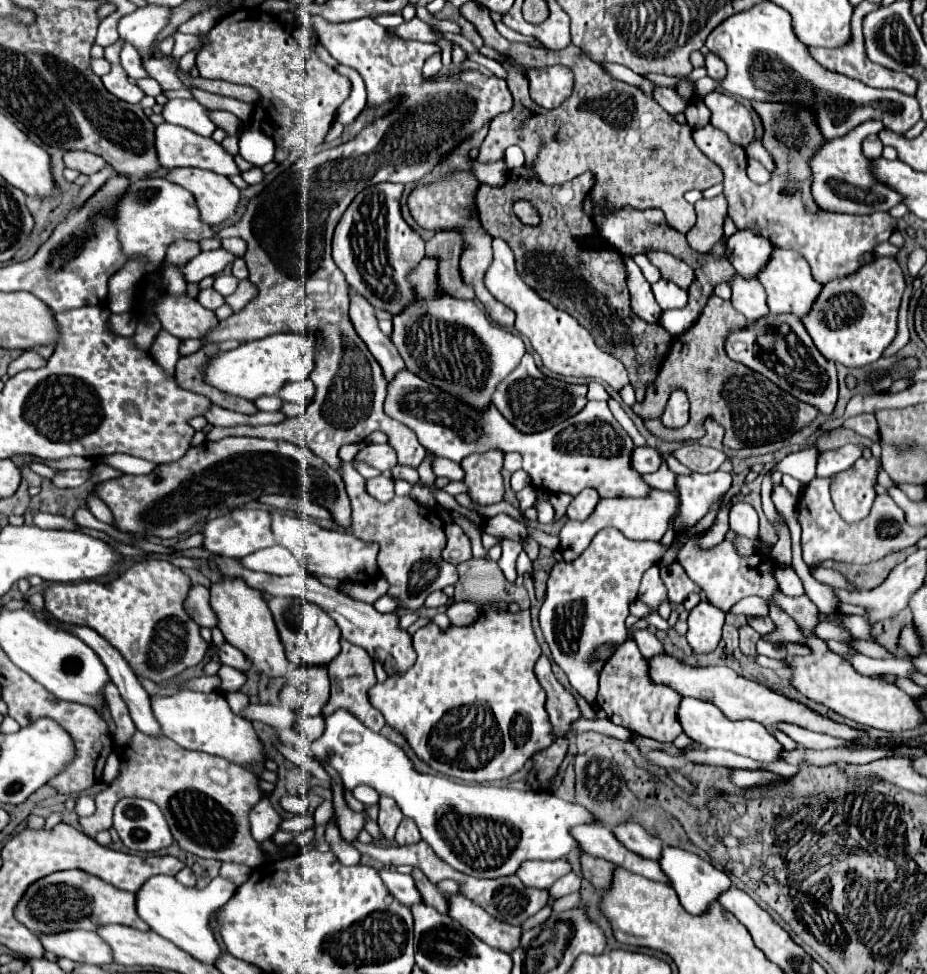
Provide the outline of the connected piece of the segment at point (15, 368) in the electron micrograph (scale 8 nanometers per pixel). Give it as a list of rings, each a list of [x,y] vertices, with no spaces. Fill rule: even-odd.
[[[30,349],[30,351],[24,351],[18,359],[14,359],[10,363],[8,375],[16,375],[16,373],[20,373],[24,369],[40,369],[44,365],[46,365],[46,359],[42,359],[36,349]]]

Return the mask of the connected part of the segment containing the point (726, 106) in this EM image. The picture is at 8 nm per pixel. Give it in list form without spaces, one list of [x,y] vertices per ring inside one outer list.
[[[708,93],[704,97],[706,107],[712,111],[710,123],[718,127],[720,131],[728,133],[730,141],[742,147],[748,147],[748,143],[754,141],[754,125],[748,109],[740,105],[734,97],[722,95],[722,93]]]

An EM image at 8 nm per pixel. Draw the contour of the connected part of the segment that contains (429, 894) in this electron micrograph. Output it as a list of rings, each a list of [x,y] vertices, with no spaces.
[[[412,869],[412,879],[414,879],[416,889],[418,889],[418,893],[420,893],[420,897],[422,897],[422,901],[426,905],[434,907],[438,913],[448,913],[448,901],[446,901],[446,897],[438,891],[436,885],[432,885],[424,877],[424,873],[420,869]]]

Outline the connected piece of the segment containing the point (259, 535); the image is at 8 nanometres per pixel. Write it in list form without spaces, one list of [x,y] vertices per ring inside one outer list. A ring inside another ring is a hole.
[[[234,509],[222,517],[216,517],[202,525],[200,533],[204,535],[204,547],[210,553],[218,553],[224,557],[238,557],[238,555],[250,555],[258,549],[272,547],[274,535],[270,529],[270,513],[268,511],[250,511],[250,509]]]

